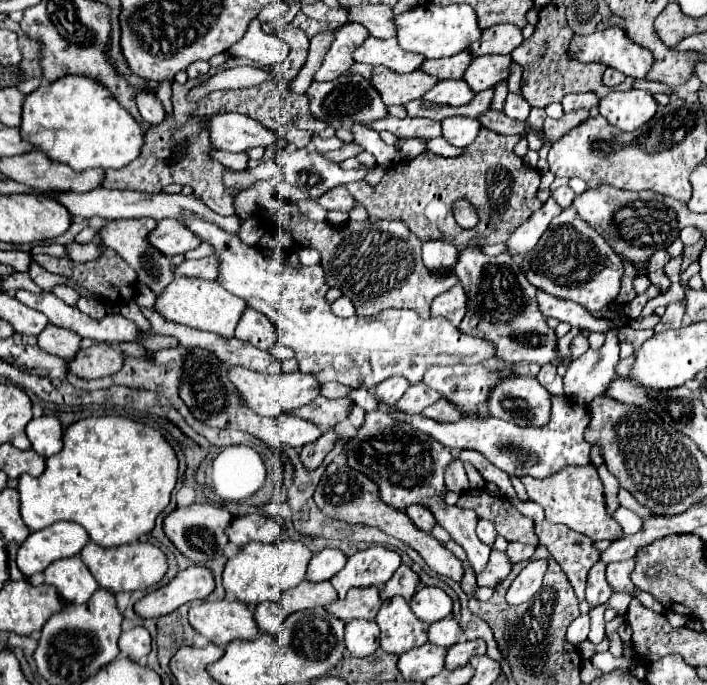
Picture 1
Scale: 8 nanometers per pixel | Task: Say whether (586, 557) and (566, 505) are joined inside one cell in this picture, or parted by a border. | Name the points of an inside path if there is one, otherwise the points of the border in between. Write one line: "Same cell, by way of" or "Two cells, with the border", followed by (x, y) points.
Two cells, with the border (546, 519), (555, 524), (566, 524), (569, 528), (588, 536), (594, 541)

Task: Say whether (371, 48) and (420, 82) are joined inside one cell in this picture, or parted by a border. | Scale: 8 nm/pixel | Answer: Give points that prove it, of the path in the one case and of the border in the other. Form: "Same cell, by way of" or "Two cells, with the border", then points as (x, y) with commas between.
Two cells, with the border (369, 68), (381, 65), (382, 67), (390, 68), (393, 72), (398, 72), (399, 74), (406, 74), (420, 69)

